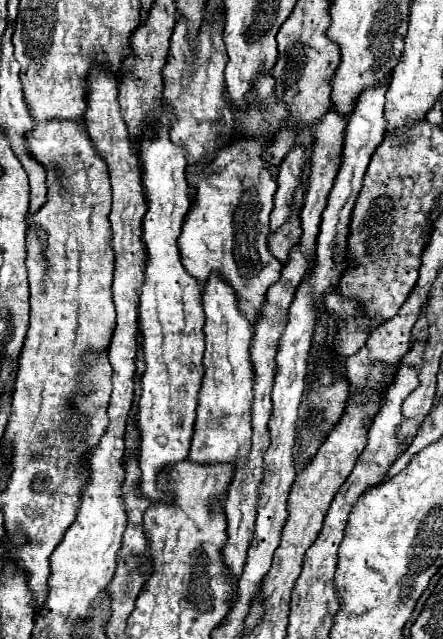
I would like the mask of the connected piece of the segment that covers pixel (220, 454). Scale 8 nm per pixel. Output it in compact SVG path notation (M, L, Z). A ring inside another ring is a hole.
M212 273L206 279L202 291L202 305L206 313L204 379L188 459L192 463L246 461L252 447L250 437L254 403L254 367L250 359L250 347L254 337L254 325L240 311L236 291L218 273Z

